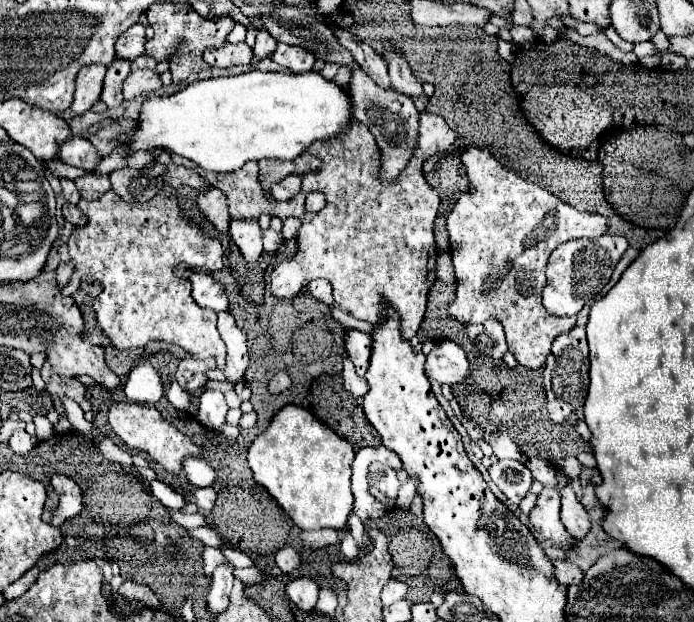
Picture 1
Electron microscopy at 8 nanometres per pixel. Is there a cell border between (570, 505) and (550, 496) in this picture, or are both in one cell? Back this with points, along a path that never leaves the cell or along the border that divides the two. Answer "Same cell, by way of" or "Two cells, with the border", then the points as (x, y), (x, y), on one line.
Two cells, with the border (571, 486), (565, 487), (561, 491), (560, 516), (563, 525), (578, 540)

